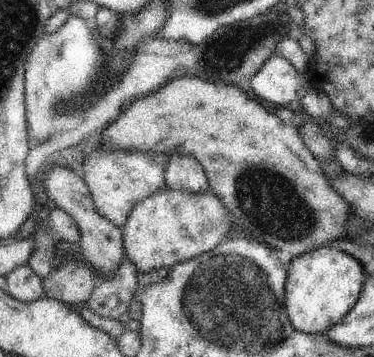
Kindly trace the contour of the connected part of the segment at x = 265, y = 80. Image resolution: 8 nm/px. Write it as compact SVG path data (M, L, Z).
M275 54L259 69L249 83L259 99L272 103L273 107L300 101L311 88L308 74L301 74L283 57Z

